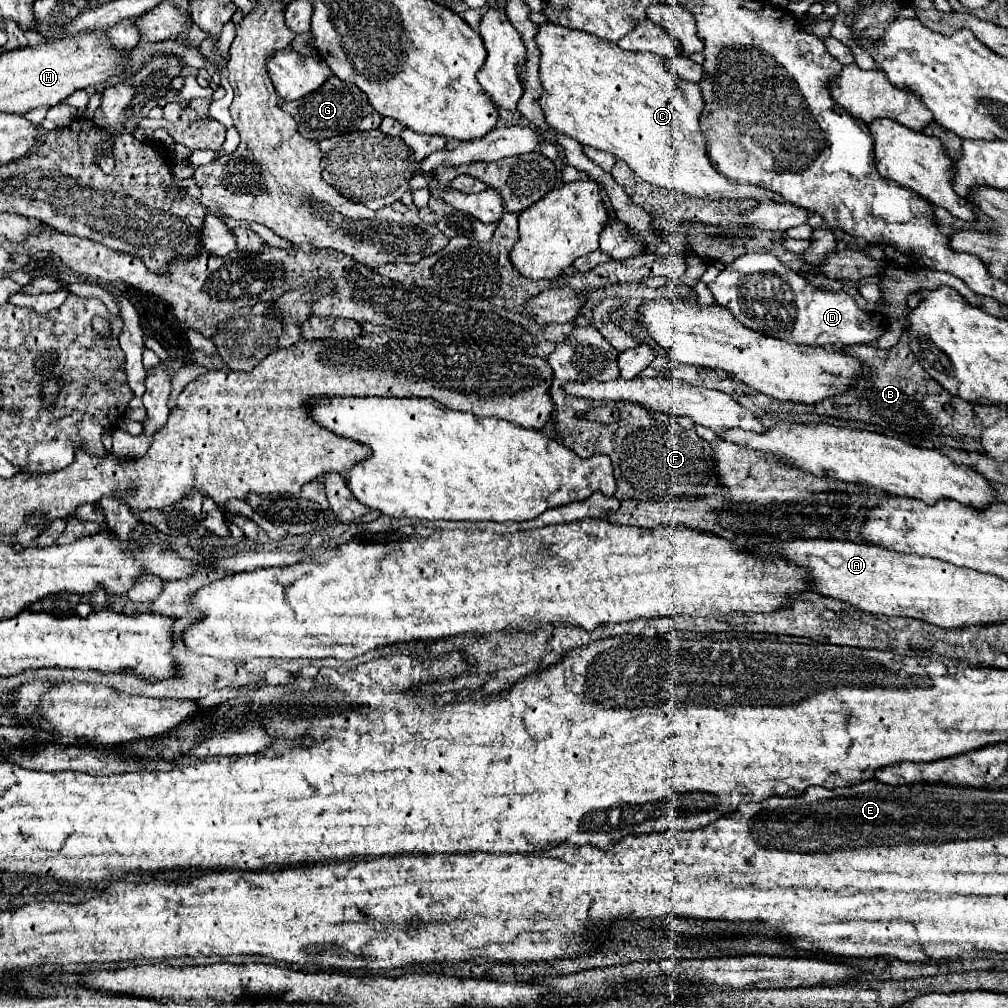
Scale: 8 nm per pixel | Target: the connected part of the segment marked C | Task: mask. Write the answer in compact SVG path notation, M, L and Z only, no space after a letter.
M540 25L536 43L542 51L540 57L540 81L544 93L540 97L540 107L544 109L546 123L576 139L580 145L588 145L606 153L612 153L616 159L628 163L628 167L642 177L644 181L676 189L692 197L716 201L716 199L756 199L772 201L776 195L768 189L754 187L748 183L734 183L722 177L708 161L706 155L706 137L700 129L700 115L704 109L702 93L698 83L688 83L672 73L672 67L664 57L652 53L632 53L620 49L616 43L608 43L600 37L592 37L584 31L566 29L562 25Z

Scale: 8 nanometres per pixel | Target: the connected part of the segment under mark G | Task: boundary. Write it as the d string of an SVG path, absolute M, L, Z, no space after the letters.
M332 75L320 89L294 101L290 111L298 123L298 131L312 141L334 137L348 131L368 131L380 125L380 113L374 111L366 95L356 85L348 85L346 81L340 81L336 75Z

